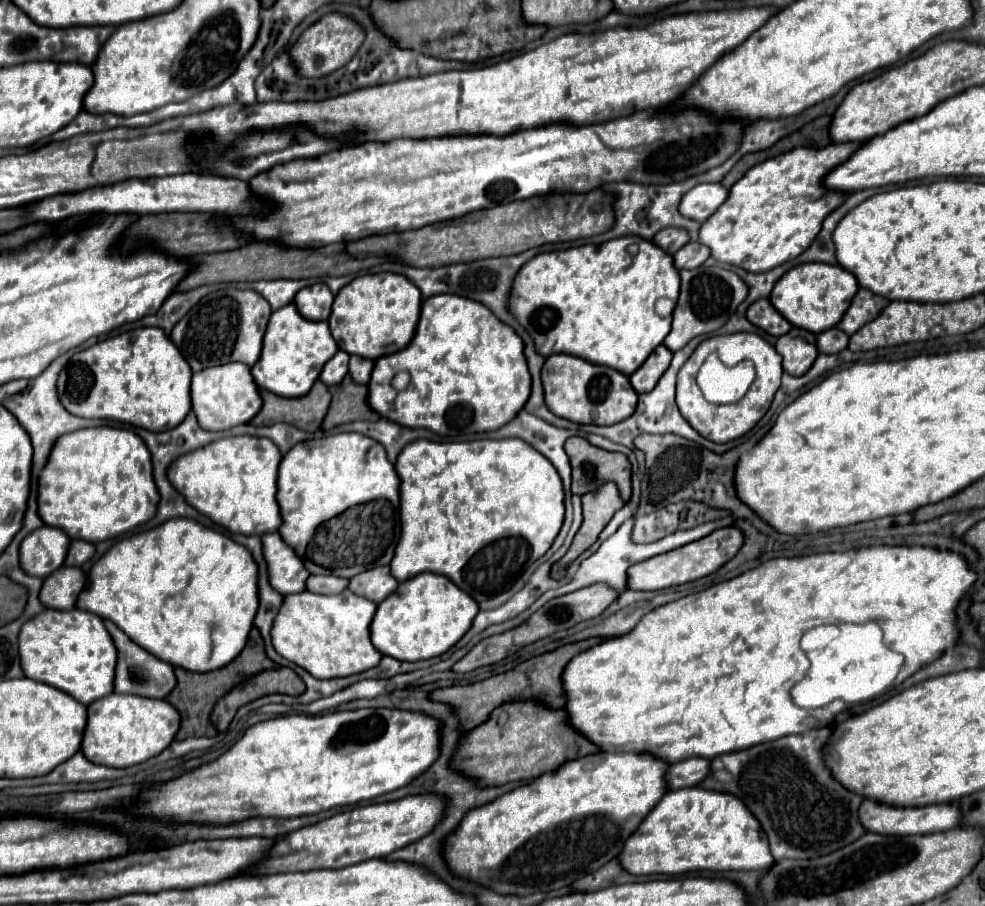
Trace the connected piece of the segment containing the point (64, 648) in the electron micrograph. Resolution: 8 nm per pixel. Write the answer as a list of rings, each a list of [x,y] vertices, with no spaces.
[[[47,609],[37,617],[29,619],[21,627],[19,655],[21,655],[21,667],[25,671],[25,677],[57,687],[69,693],[71,697],[75,697],[83,705],[91,705],[95,699],[101,699],[113,693],[111,679],[115,679],[115,645],[111,643],[111,635],[107,633],[103,619],[99,615],[87,613],[83,609],[71,609],[71,611]]]

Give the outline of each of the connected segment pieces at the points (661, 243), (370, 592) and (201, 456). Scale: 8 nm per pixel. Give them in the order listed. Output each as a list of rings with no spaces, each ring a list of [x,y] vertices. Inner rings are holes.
[[[667,227],[663,231],[659,231],[655,237],[653,237],[653,243],[657,247],[661,247],[665,253],[673,255],[677,253],[685,243],[689,241],[685,229],[677,229],[677,227]]]
[[[375,567],[371,571],[365,571],[363,575],[355,575],[349,581],[349,591],[375,603],[387,599],[387,595],[391,595],[395,587],[399,587],[399,581],[391,575],[389,567]]]
[[[225,437],[181,455],[181,459],[169,467],[169,481],[191,507],[207,515],[213,523],[231,533],[261,537],[281,527],[281,513],[275,499],[279,463],[279,447],[267,437]]]

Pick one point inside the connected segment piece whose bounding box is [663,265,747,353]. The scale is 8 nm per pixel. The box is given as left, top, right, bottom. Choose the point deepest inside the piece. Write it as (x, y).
(709, 294)

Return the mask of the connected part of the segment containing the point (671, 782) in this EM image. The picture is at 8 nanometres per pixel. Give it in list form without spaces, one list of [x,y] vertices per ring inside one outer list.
[[[683,759],[669,767],[667,785],[669,789],[699,785],[709,775],[711,763],[707,759]]]

